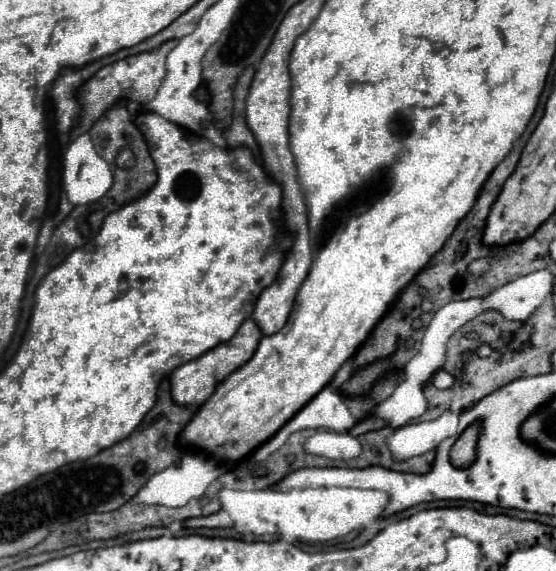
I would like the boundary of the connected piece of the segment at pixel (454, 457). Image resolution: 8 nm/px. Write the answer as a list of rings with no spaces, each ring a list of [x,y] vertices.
[[[477,424],[469,426],[469,428],[459,436],[459,440],[453,444],[453,448],[451,448],[451,462],[453,462],[453,466],[457,466],[457,468],[467,468],[467,466],[475,460],[477,430],[479,430]]]

